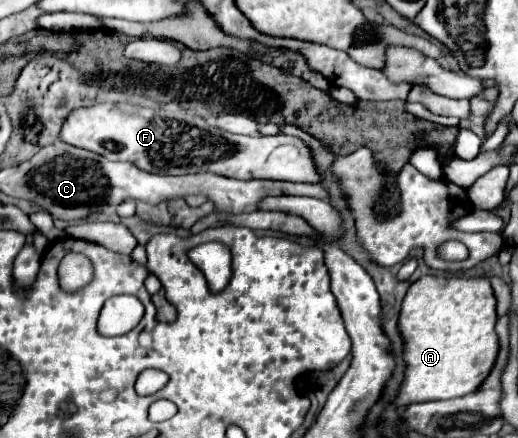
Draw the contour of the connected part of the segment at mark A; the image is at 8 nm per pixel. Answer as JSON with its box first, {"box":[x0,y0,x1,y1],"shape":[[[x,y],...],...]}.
{"box":[396,274,500,406],"shape":[[[428,274],[416,280],[404,296],[398,322],[406,342],[408,368],[396,406],[446,400],[478,390],[500,350],[496,320],[496,296],[486,276]]]}

